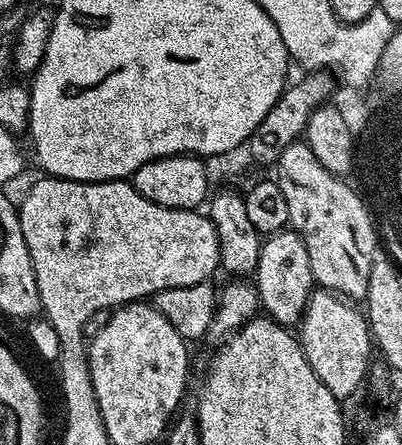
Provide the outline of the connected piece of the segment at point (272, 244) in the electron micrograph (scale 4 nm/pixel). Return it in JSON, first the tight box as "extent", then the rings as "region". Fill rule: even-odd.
{"extent":[255,228,315,328],"region":[[[286,228],[277,234],[268,235],[262,241],[259,264],[255,271],[255,285],[260,305],[268,317],[286,328],[296,327],[300,323],[301,318],[305,315],[309,296],[315,289],[315,283],[311,276],[311,259],[307,256],[307,244],[303,244],[301,237],[292,228]]]}

